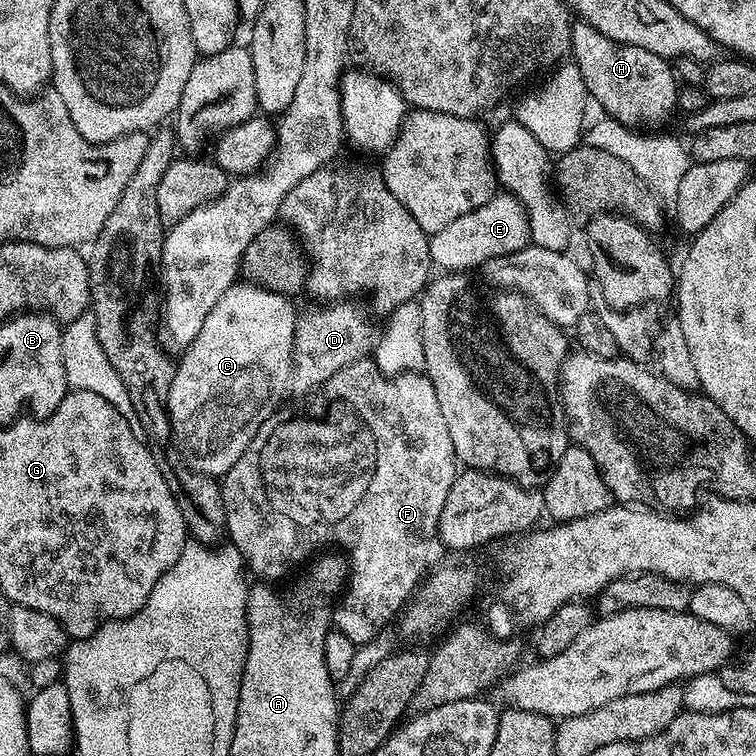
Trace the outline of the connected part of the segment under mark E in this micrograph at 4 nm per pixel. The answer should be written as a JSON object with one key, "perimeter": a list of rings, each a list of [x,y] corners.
{"perimeter":[[[497,194],[478,210],[462,214],[455,222],[450,222],[446,230],[431,233],[428,245],[430,258],[437,269],[449,272],[467,273],[468,268],[479,269],[486,261],[495,256],[509,256],[518,250],[529,247],[528,215],[526,210],[507,194]]]}

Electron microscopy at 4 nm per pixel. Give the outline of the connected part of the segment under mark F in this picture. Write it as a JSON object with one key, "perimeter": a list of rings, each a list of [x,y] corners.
{"perimeter":[[[367,358],[339,370],[318,388],[318,394],[320,405],[317,406],[316,412],[320,417],[317,420],[316,412],[312,408],[306,409],[304,416],[288,416],[285,420],[280,420],[279,415],[272,416],[266,422],[262,422],[262,430],[254,434],[254,442],[246,446],[246,454],[242,454],[242,458],[238,458],[238,462],[234,462],[234,466],[230,466],[228,473],[222,477],[220,493],[224,499],[226,536],[242,554],[247,571],[251,575],[253,572],[256,578],[264,582],[282,579],[295,564],[303,565],[313,553],[320,550],[315,548],[320,548],[323,544],[337,544],[338,547],[345,548],[340,550],[346,553],[350,563],[350,577],[346,591],[335,605],[332,622],[336,630],[341,631],[354,645],[359,646],[370,642],[385,631],[384,624],[395,616],[396,611],[398,614],[402,606],[409,603],[410,597],[425,579],[424,571],[432,560],[432,542],[434,544],[438,538],[436,527],[440,521],[442,506],[446,506],[446,494],[450,494],[450,486],[456,480],[458,461],[454,442],[450,442],[450,430],[446,430],[446,418],[442,418],[442,406],[438,406],[438,394],[434,394],[434,386],[428,381],[427,375],[405,372],[402,376],[386,376],[378,370],[375,359]]]}

